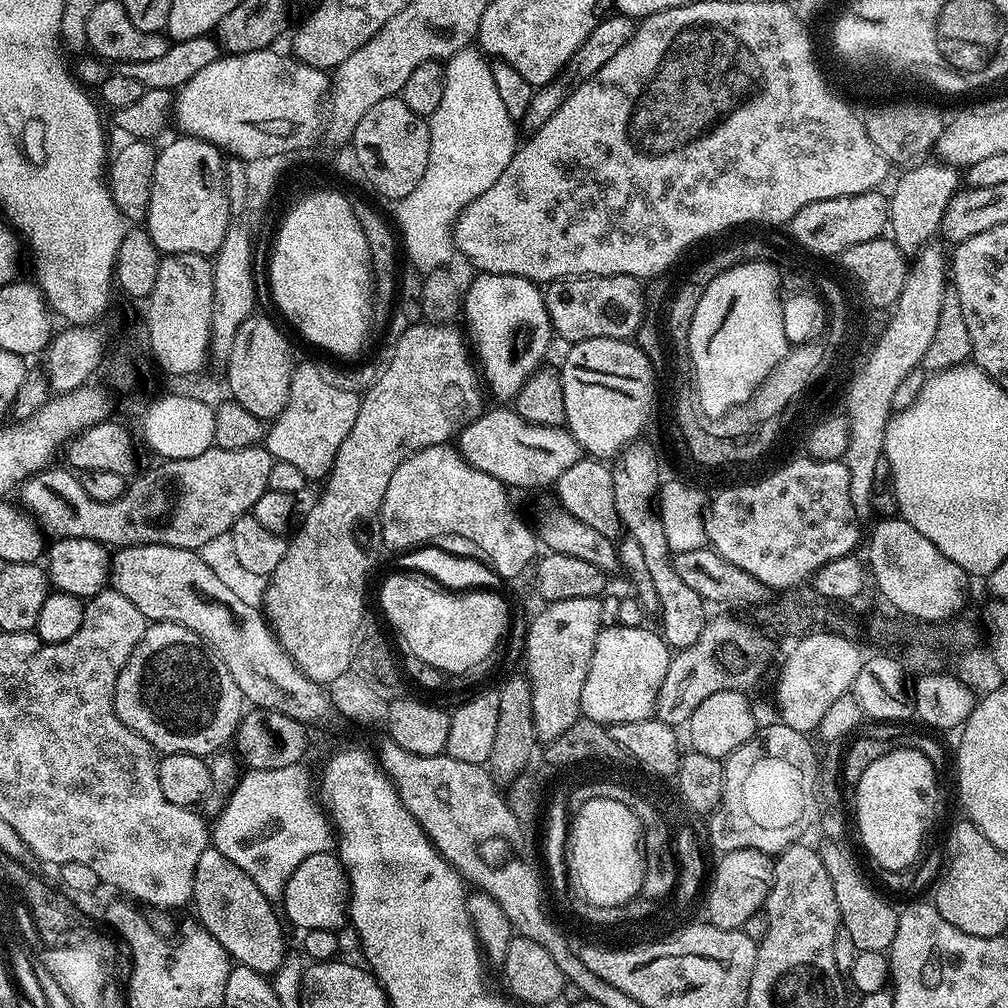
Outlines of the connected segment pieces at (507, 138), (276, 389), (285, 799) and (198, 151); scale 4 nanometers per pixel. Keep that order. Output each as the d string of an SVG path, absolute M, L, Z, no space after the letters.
M476 46L463 48L448 57L444 64L442 103L428 120L430 162L426 162L426 174L422 174L422 182L418 182L418 186L410 190L406 198L395 201L394 204L396 208L394 224L402 237L403 251L404 248L408 251L407 263L411 267L419 268L421 273L427 274L434 268L442 268L453 263L454 241L451 226L460 215L460 211L474 198L486 194L486 190L490 190L490 186L498 182L502 170L510 166L510 158L518 147L516 132L512 128L515 128L514 121L510 118L510 114L506 114L506 106L494 86L489 57Z
M253 314L238 326L238 334L234 334L234 346L230 349L230 358L226 369L228 376L228 388L231 399L237 400L250 414L254 414L259 420L271 422L284 409L286 398L290 394L290 378L294 367L292 360L292 348L288 345L288 340L284 337L284 332L268 316Z
M305 763L284 766L277 770L247 769L239 777L236 786L229 792L222 814L212 826L212 844L228 860L244 870L271 902L281 899L286 882L301 862L311 854L332 852L336 846L336 835L329 815L316 800L310 790L312 778Z
M181 135L179 139L170 141L165 148L161 147L156 153L146 229L161 254L198 254L212 258L222 246L222 238L226 238L226 230L230 223L226 160L221 149L196 136Z

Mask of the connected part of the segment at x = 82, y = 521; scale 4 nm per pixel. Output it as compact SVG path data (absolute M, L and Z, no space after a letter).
M213 446L202 454L168 458L149 472L141 471L114 502L94 502L80 484L79 475L73 474L67 467L49 466L43 472L29 476L19 485L18 493L24 499L23 505L36 517L41 529L52 538L90 538L112 550L129 548L135 544L165 544L175 548L204 550L211 540L216 540L219 536L220 539L227 537L237 518L251 513L258 498L262 498L262 494L268 491L272 462L272 456L263 446L246 450L222 450Z

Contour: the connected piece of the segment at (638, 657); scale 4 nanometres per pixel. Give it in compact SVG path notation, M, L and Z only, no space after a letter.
M601 628L586 686L582 686L580 710L583 719L605 726L649 719L656 711L658 690L666 678L670 649L659 631L643 628Z

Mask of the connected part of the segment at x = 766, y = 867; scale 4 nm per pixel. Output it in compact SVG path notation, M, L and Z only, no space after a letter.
M749 848L725 852L719 859L720 861L716 864L716 873L713 876L711 873L710 883L706 888L706 896L708 892L706 920L716 928L734 932L740 930L751 915L761 911L768 901L768 895L772 889L774 860L767 852L759 852Z

